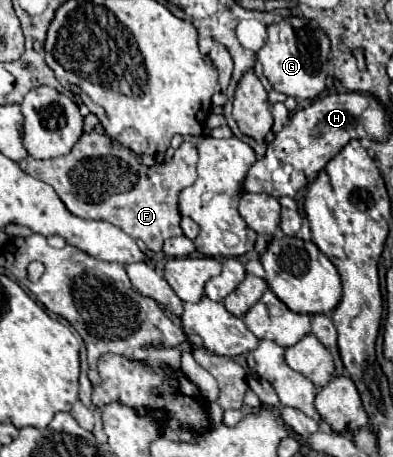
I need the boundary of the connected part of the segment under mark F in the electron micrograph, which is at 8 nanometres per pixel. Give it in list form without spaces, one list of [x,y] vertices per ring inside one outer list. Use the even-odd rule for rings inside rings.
[[[93,131],[83,133],[69,155],[47,161],[25,157],[19,167],[31,177],[51,185],[73,215],[81,219],[101,219],[113,223],[129,237],[145,241],[151,251],[159,253],[169,237],[183,235],[177,199],[179,193],[197,179],[195,165],[198,159],[197,147],[191,141],[185,141],[174,152],[171,163],[163,163],[159,167],[145,167],[141,165],[137,153],[121,147],[107,135],[99,135]],[[87,161],[97,161],[97,165],[87,167]]]

